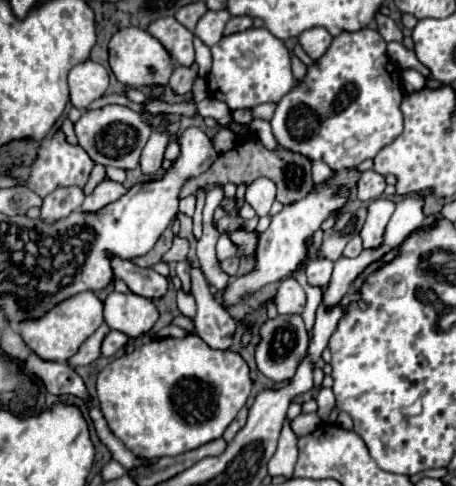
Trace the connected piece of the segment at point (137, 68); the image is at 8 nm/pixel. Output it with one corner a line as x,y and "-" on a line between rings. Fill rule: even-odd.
122,28
118,30
110,42
108,42
108,62
110,62
110,68
114,72
114,76
126,84
126,86
148,86
148,84
166,84
170,74
172,74
172,64
170,64
170,56
168,52
164,50
164,46
154,38
150,36
146,30
142,28
-
150,68
154,68
154,72
150,72

